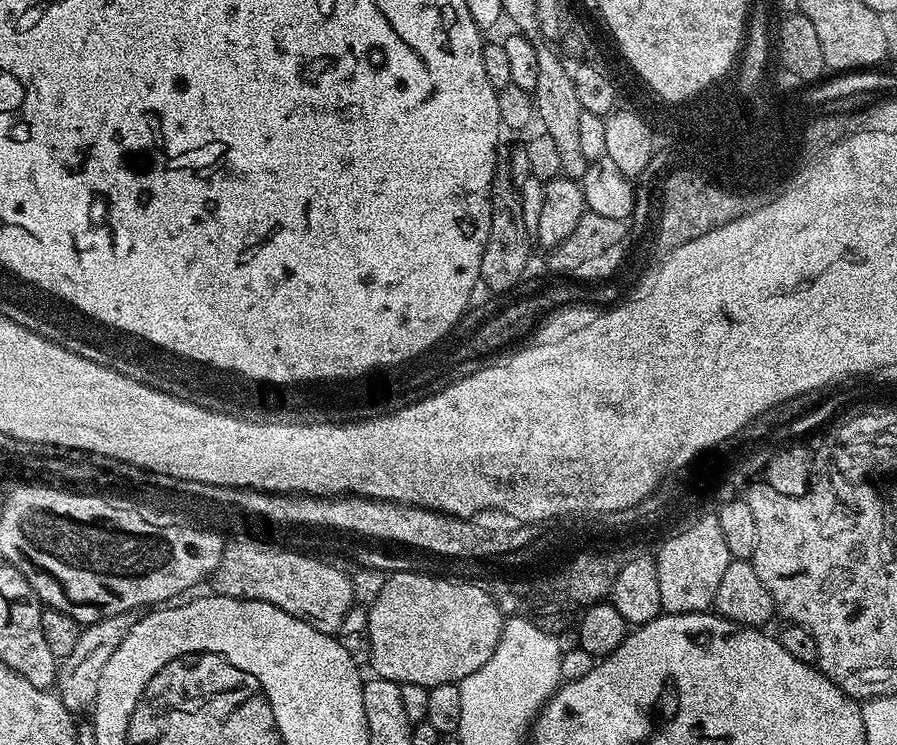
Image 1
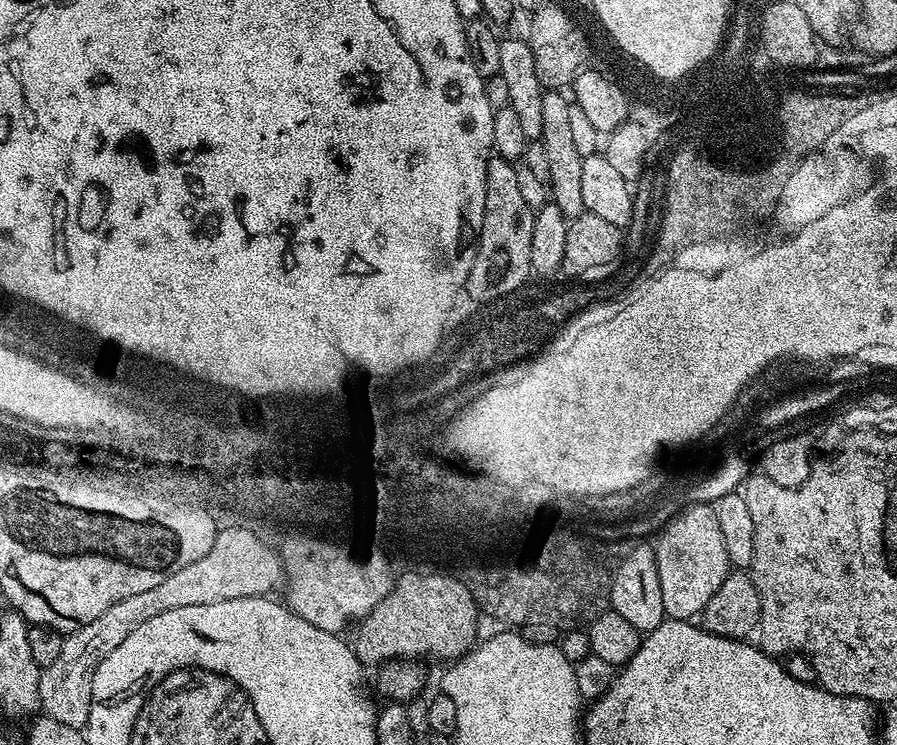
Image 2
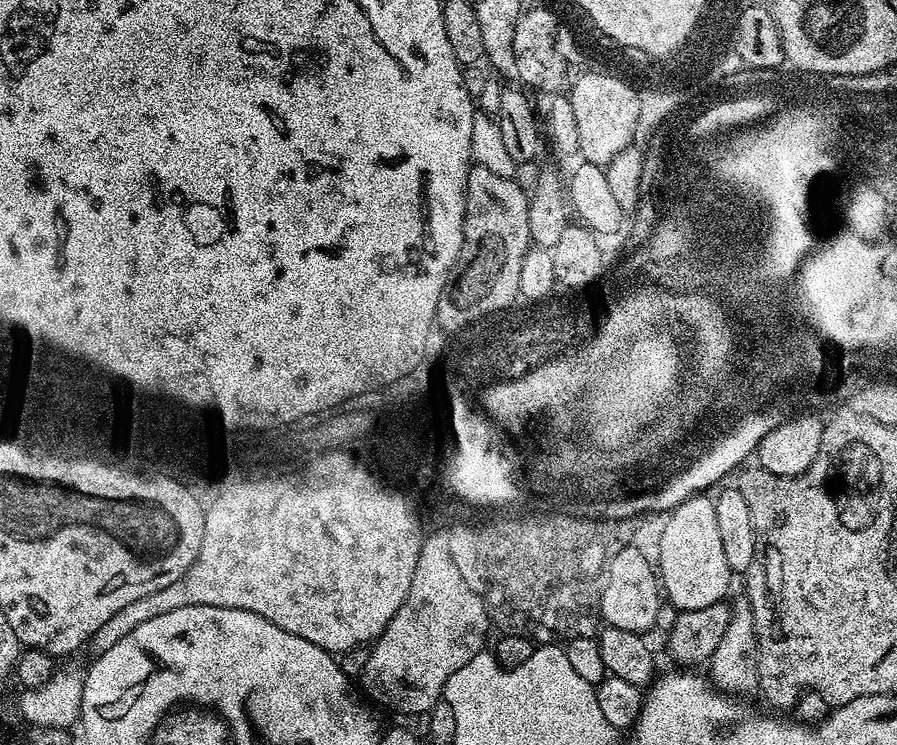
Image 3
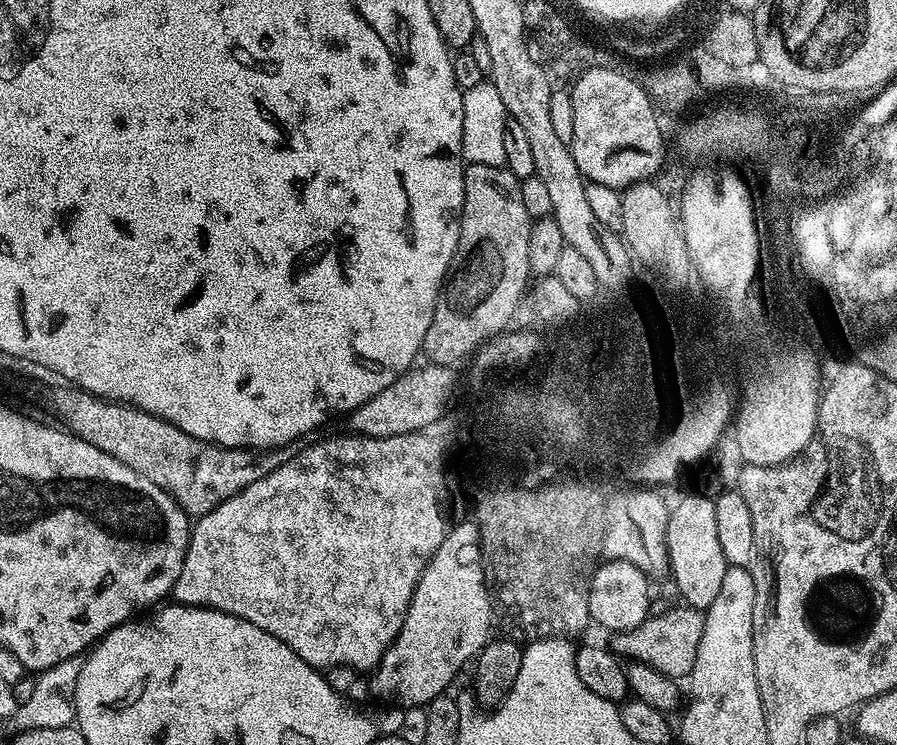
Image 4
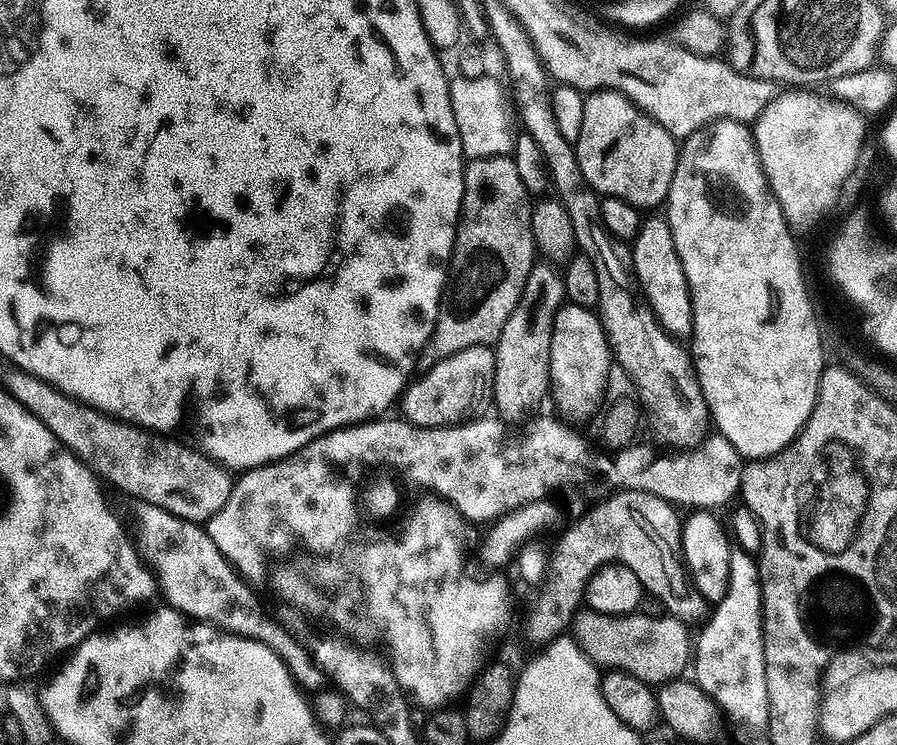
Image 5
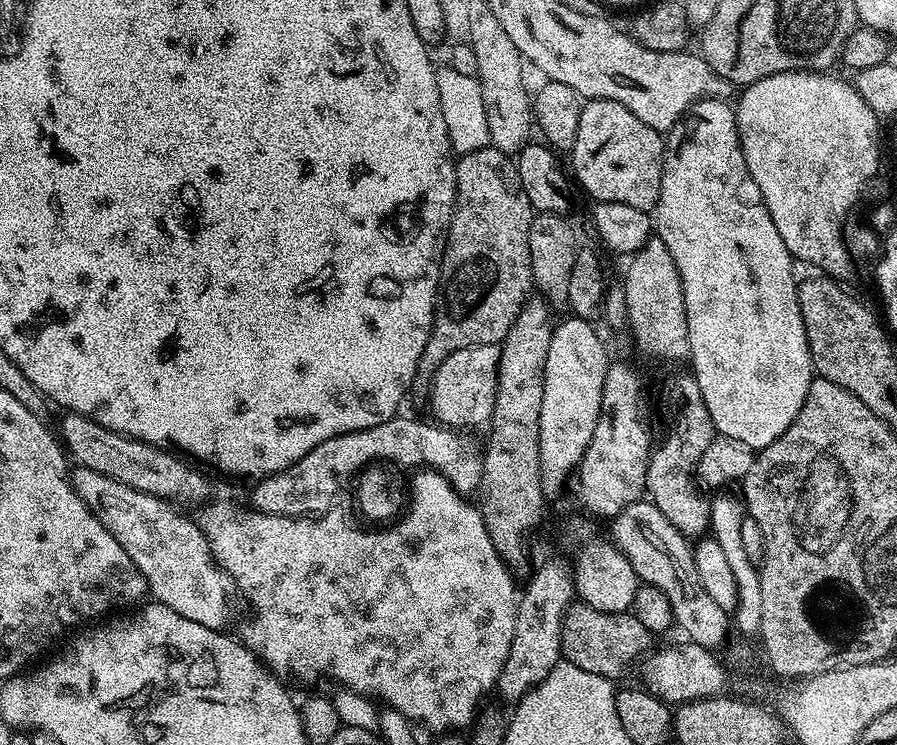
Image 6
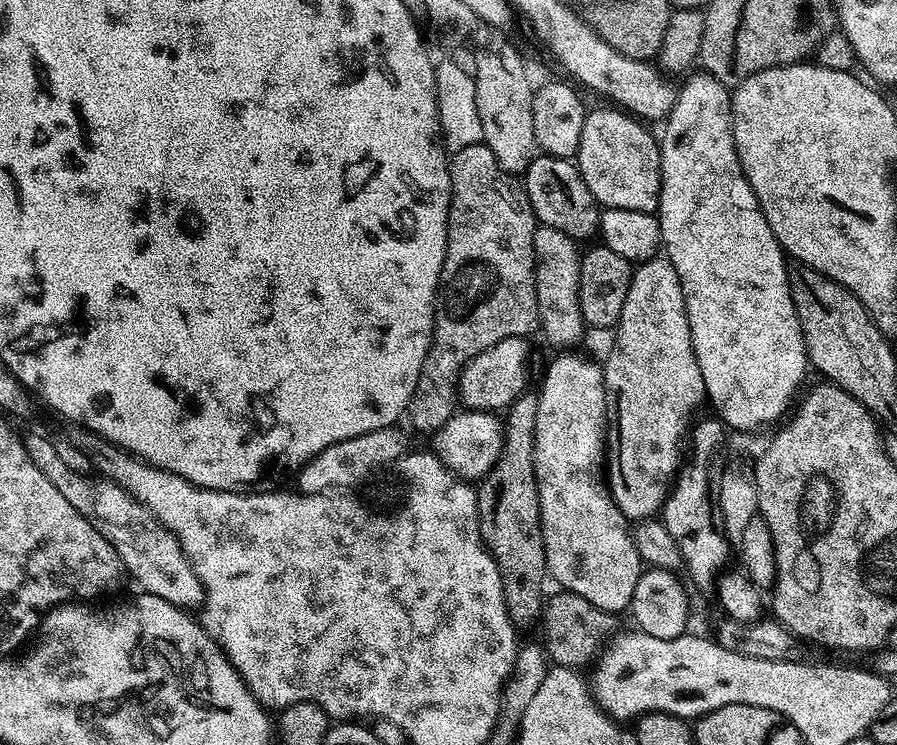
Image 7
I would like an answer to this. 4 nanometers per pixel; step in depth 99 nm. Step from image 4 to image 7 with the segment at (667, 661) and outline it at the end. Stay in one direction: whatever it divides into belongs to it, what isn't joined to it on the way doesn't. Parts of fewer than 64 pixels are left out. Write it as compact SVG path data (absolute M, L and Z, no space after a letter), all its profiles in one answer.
M556 590L556 593L547 597L542 613L542 628L544 624L543 647L550 657L553 665L573 670L583 669L583 664L591 665L599 657L606 641L613 635L612 627L616 624L617 617L610 612L595 608L586 598L567 590Z

